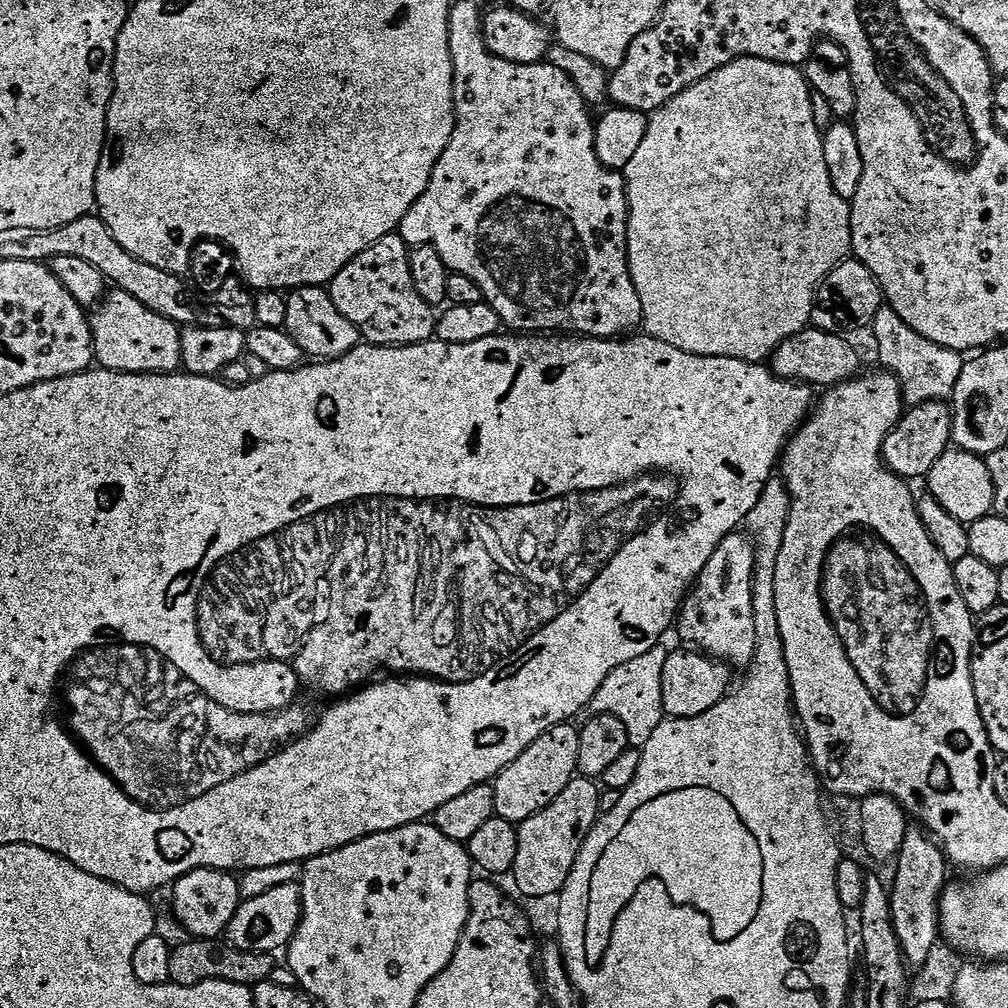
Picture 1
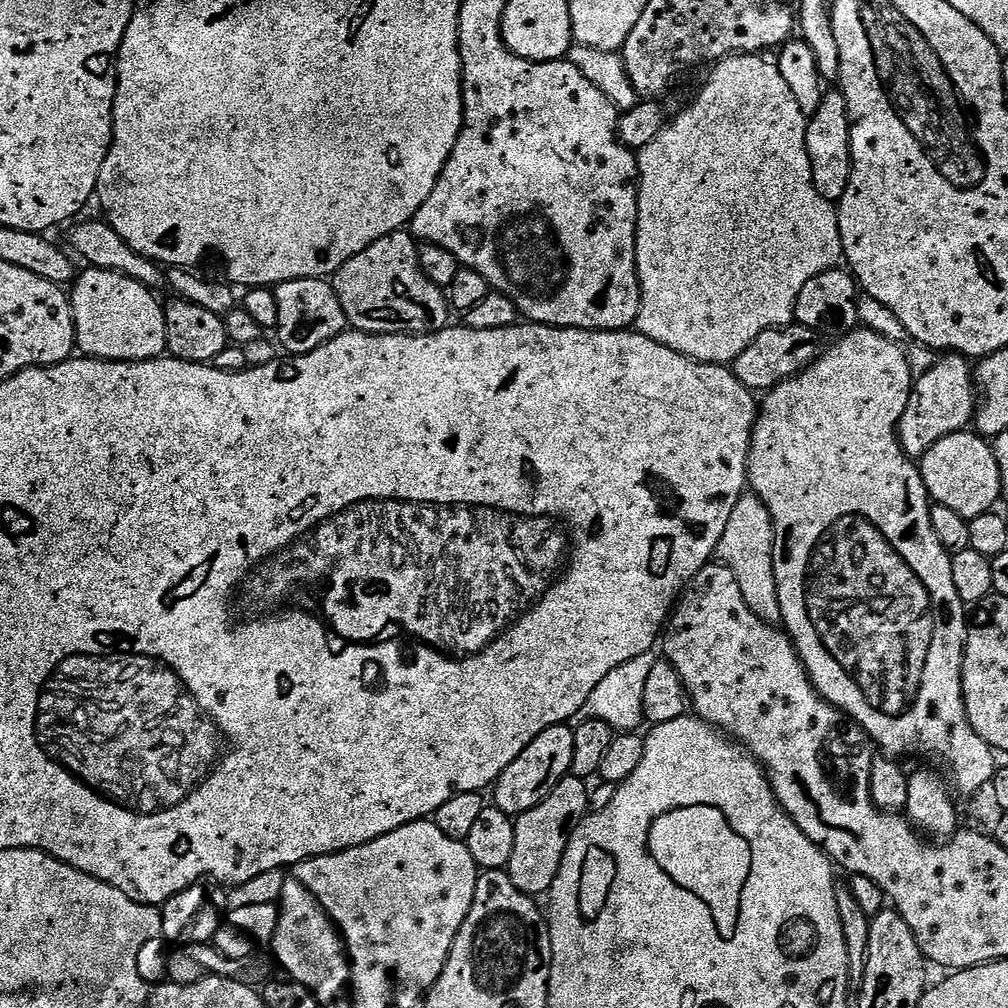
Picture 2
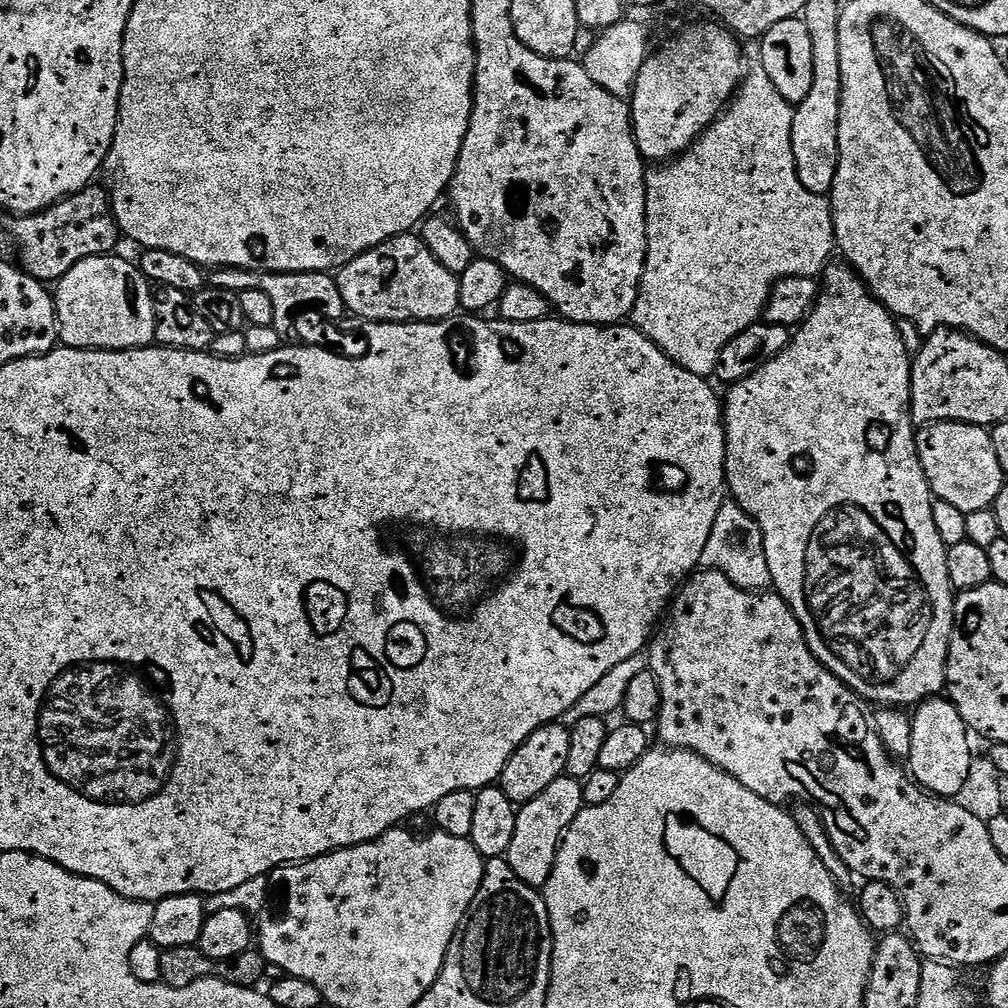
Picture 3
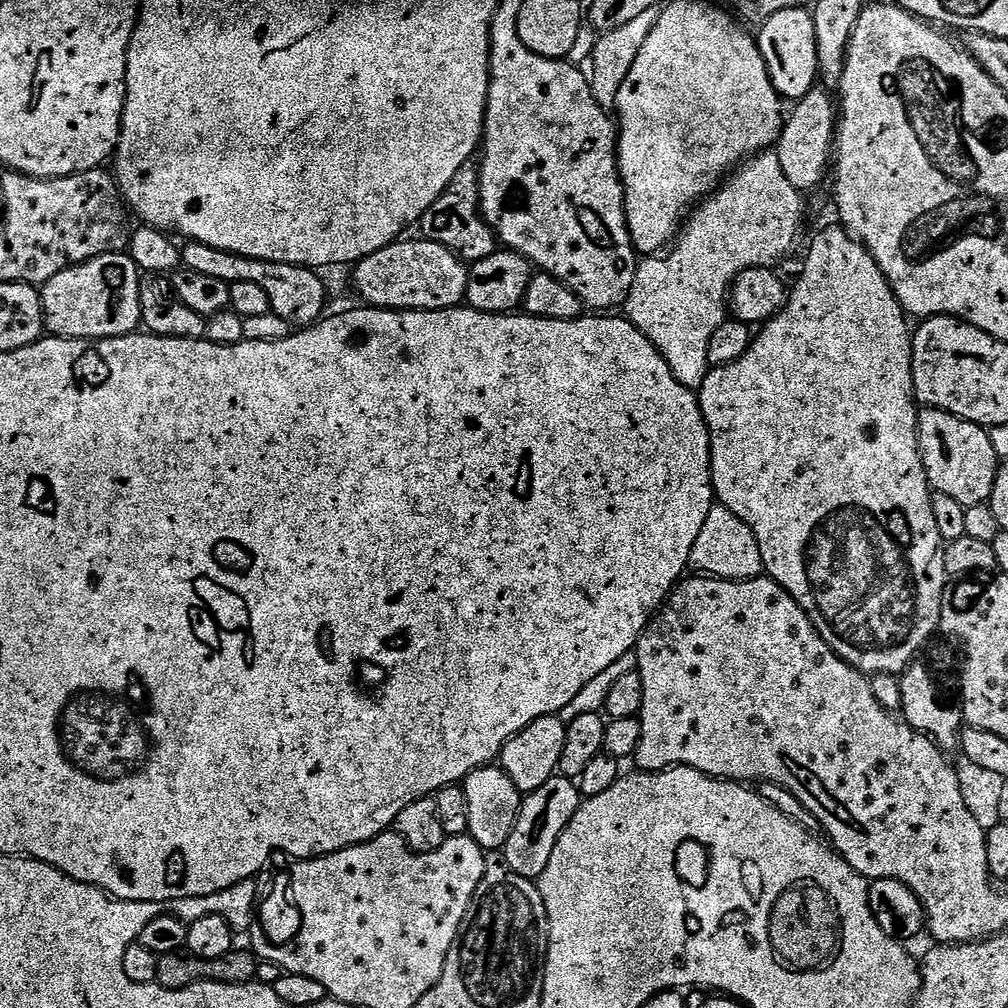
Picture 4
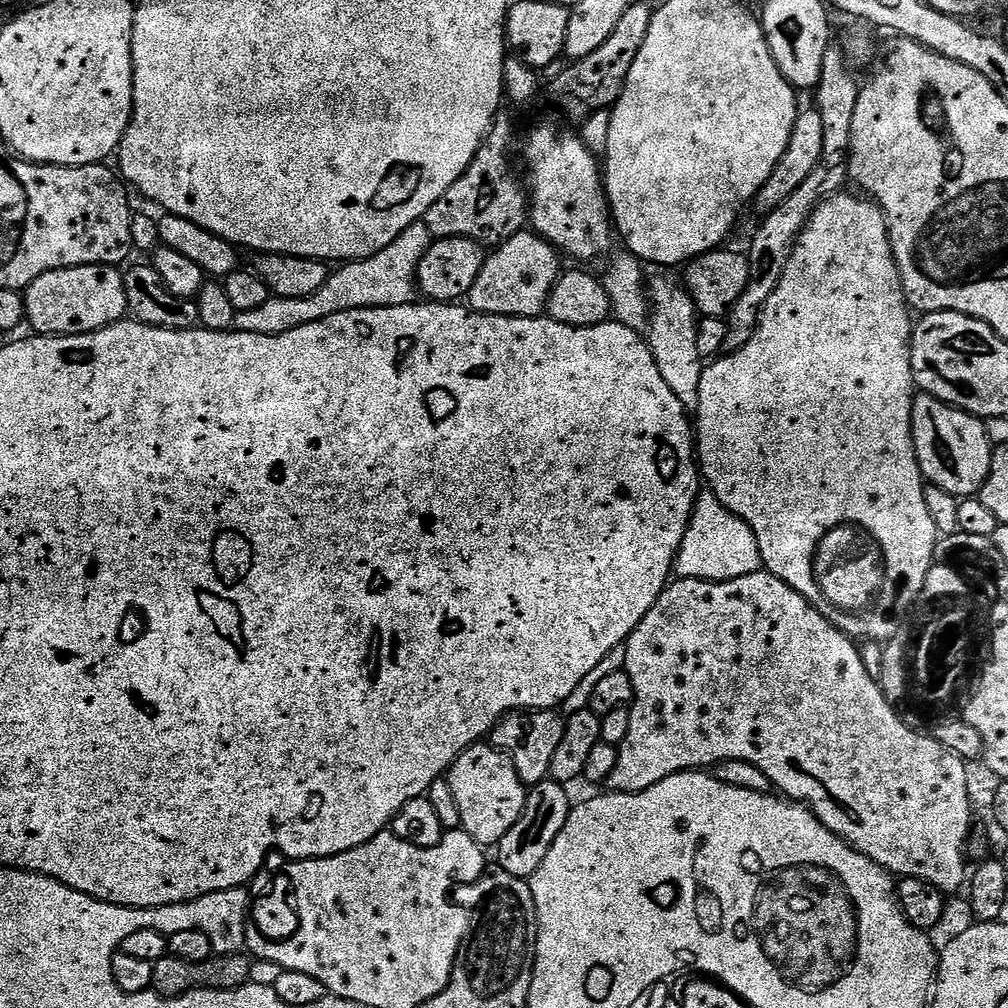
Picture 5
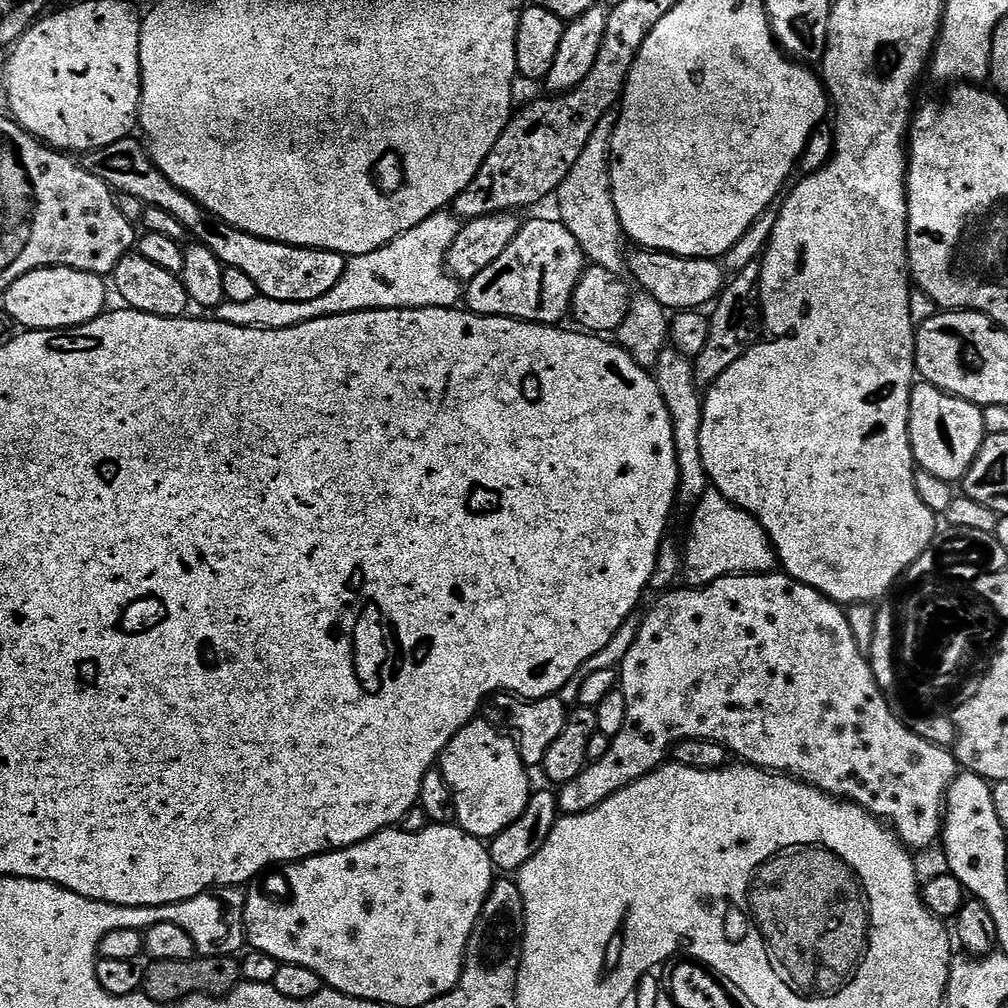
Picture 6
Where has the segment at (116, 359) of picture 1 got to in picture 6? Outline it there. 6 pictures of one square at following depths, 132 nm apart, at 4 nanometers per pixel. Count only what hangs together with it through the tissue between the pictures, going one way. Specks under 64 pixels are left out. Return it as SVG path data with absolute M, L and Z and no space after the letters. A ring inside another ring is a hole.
M39 268L15 280L2 293L2 312L13 325L24 330L55 332L58 328L77 328L105 311L108 292L110 296L109 285L103 276L73 268Z

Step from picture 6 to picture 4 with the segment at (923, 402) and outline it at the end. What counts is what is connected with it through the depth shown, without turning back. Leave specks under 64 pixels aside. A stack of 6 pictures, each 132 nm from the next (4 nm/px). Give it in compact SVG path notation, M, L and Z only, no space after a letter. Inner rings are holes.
M929 407L919 413L916 429L920 435L920 453L928 483L935 491L950 494L950 498L963 508L991 501L998 461L994 446L990 446L988 429L940 408Z

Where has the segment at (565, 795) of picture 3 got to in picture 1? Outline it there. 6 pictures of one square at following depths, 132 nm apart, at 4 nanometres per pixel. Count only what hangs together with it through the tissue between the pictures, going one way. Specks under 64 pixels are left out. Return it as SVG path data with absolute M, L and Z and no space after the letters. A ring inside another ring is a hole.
M573 778L546 810L538 810L518 825L518 858L511 875L516 876L516 888L522 895L532 900L555 897L566 886L566 878L570 878L570 870L574 870L574 862L600 816L601 789L596 784L592 778Z

